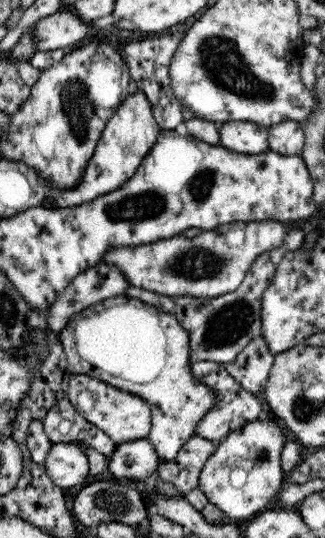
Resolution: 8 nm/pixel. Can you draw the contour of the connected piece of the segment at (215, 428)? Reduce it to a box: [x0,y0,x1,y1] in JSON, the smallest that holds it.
[190,361,264,445]

